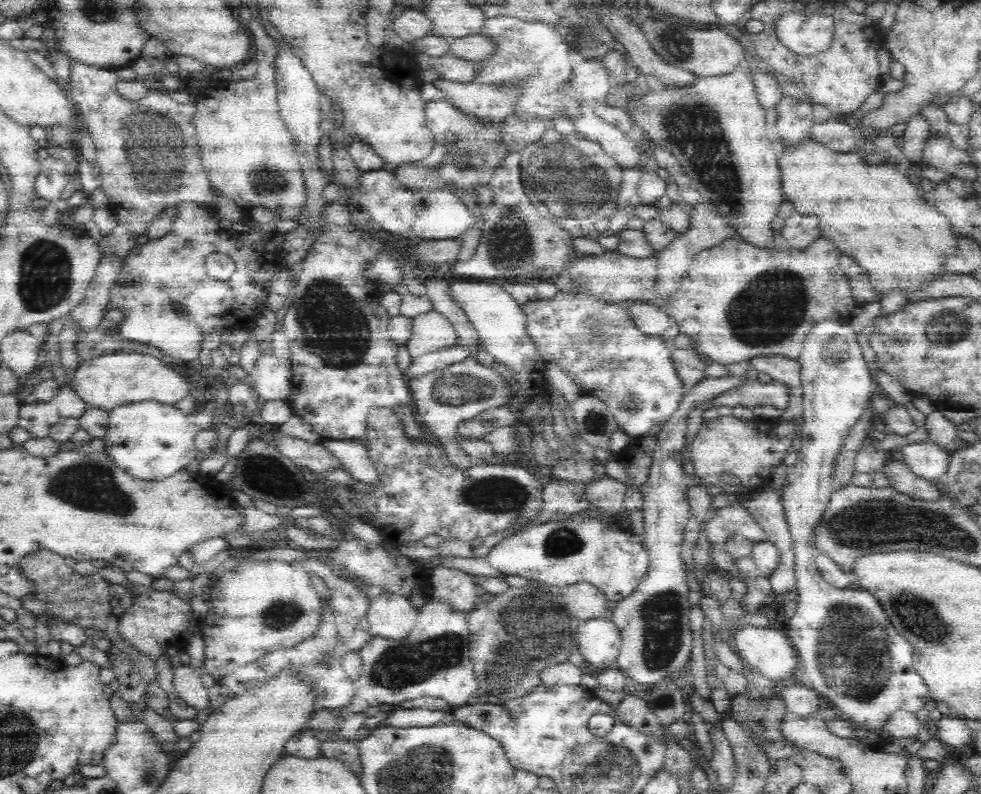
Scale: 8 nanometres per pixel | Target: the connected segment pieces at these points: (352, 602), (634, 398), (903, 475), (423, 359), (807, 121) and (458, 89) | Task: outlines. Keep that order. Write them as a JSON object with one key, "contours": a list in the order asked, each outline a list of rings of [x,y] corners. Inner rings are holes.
{"contours":[[[[314,557],[308,564],[309,571],[314,572],[319,578],[324,580],[328,587],[329,600],[328,603],[334,611],[334,619],[336,619],[336,629],[338,629],[337,640],[345,646],[347,652],[359,652],[359,650],[370,642],[369,631],[358,632],[357,620],[360,617],[367,616],[367,610],[369,609],[370,600],[368,600],[367,588],[360,588],[360,585],[356,584],[352,580],[347,578],[340,578],[337,576],[337,572],[332,566],[323,559],[317,559]]],[[[574,289],[572,294],[558,292],[553,300],[538,298],[521,308],[528,320],[527,334],[536,344],[542,359],[559,366],[572,378],[581,394],[598,397],[614,415],[619,429],[628,437],[633,440],[645,438],[651,429],[663,426],[677,411],[685,390],[673,364],[672,347],[670,343],[663,343],[660,337],[651,338],[638,331],[626,305],[604,303],[580,289]]],[[[892,460],[884,464],[882,470],[891,480],[891,486],[900,494],[914,497],[916,500],[930,501],[937,499],[943,487],[934,485],[931,481],[916,476],[906,463]]],[[[454,345],[417,358],[412,358],[412,365],[405,372],[408,380],[420,379],[432,372],[443,370],[448,366],[463,362],[469,352],[462,345]]],[[[785,96],[778,104],[778,131],[779,144],[796,145],[804,140],[814,126],[812,104],[808,105],[801,100]]],[[[438,79],[431,82],[461,114],[477,120],[483,126],[496,126],[504,122],[518,102],[519,88],[494,88],[475,82],[452,82]]]]}

